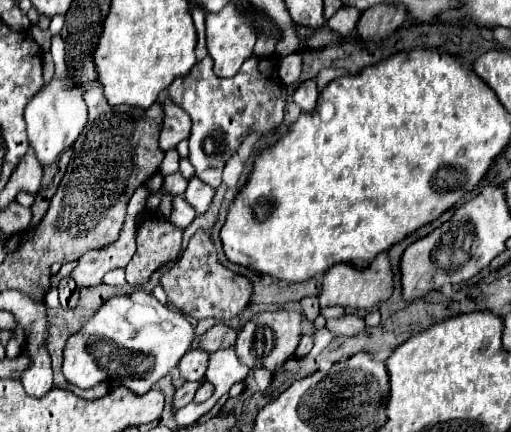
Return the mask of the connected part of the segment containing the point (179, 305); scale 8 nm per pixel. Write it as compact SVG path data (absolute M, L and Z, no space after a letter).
M198 231L190 239L182 257L174 263L174 267L168 273L164 273L162 287L168 295L168 299L172 301L172 305L176 309L180 309L182 313L186 313L188 317L194 317L194 319L214 317L216 321L232 319L240 311L244 311L250 301L250 293L252 293L252 285L246 277L226 269L218 261L210 235L204 231Z

